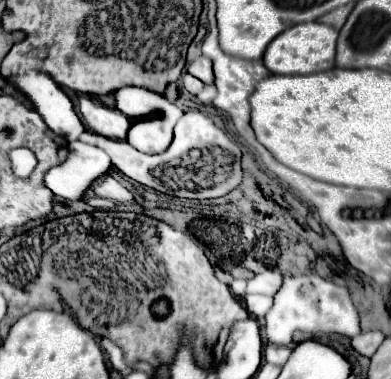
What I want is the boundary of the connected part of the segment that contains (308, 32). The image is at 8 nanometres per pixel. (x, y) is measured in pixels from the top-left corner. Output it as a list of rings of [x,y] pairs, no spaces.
[[[304,22],[296,24],[282,34],[278,34],[264,52],[264,64],[274,74],[312,74],[334,68],[338,30],[322,22]]]

